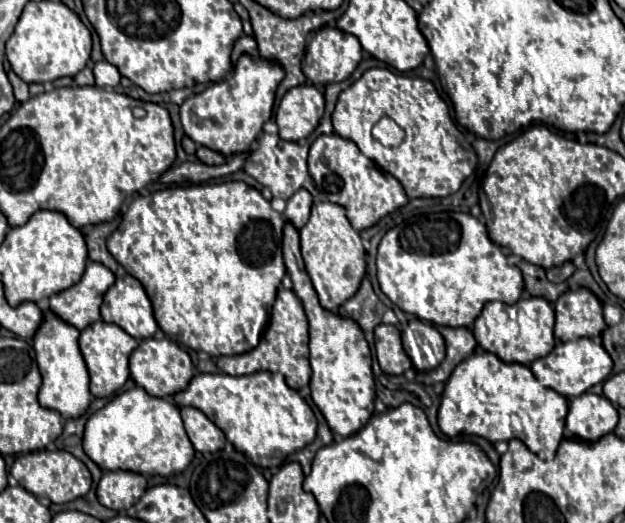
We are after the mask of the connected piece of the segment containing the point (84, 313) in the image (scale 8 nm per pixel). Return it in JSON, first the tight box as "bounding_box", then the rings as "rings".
{"bounding_box":[50,261,114,329],"rings":[[[88,261],[82,279],[76,285],[50,297],[50,311],[68,325],[84,329],[100,319],[100,303],[112,283],[114,273],[110,269]]]}

